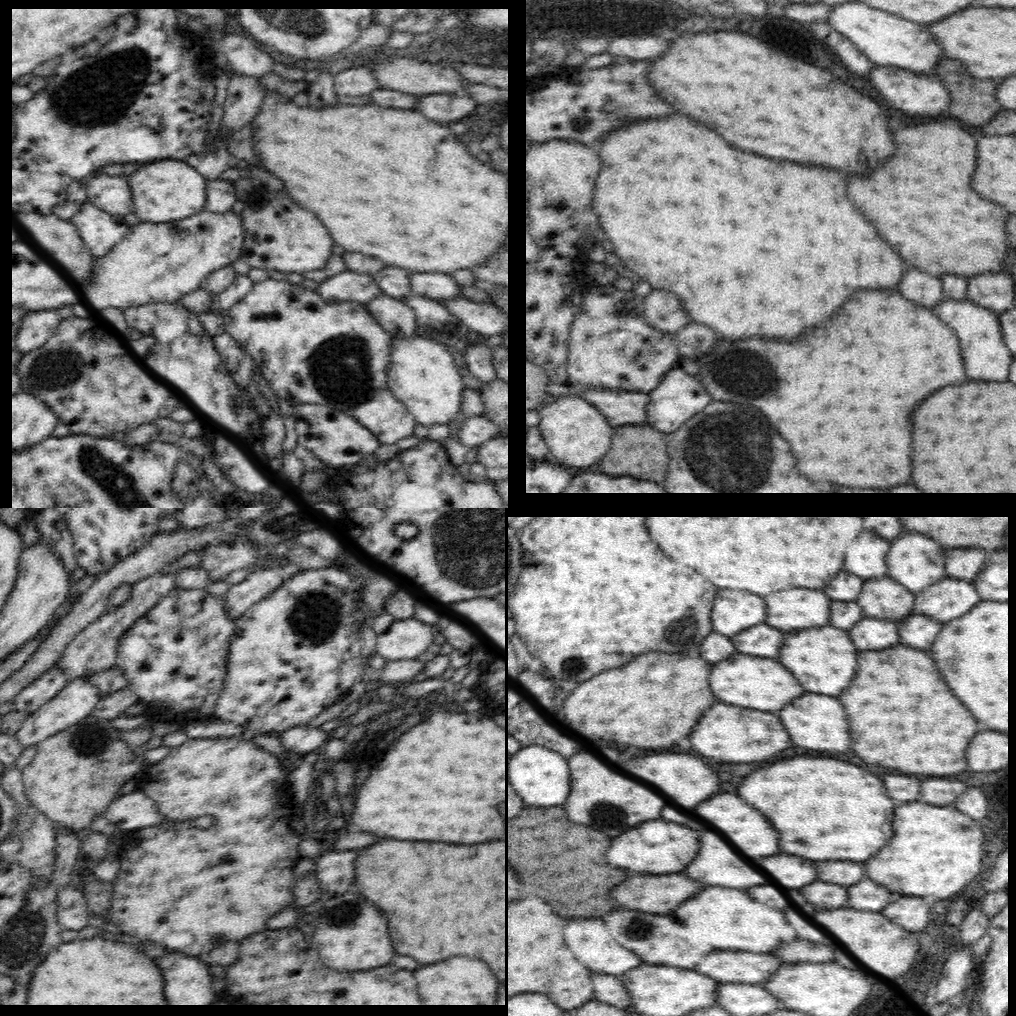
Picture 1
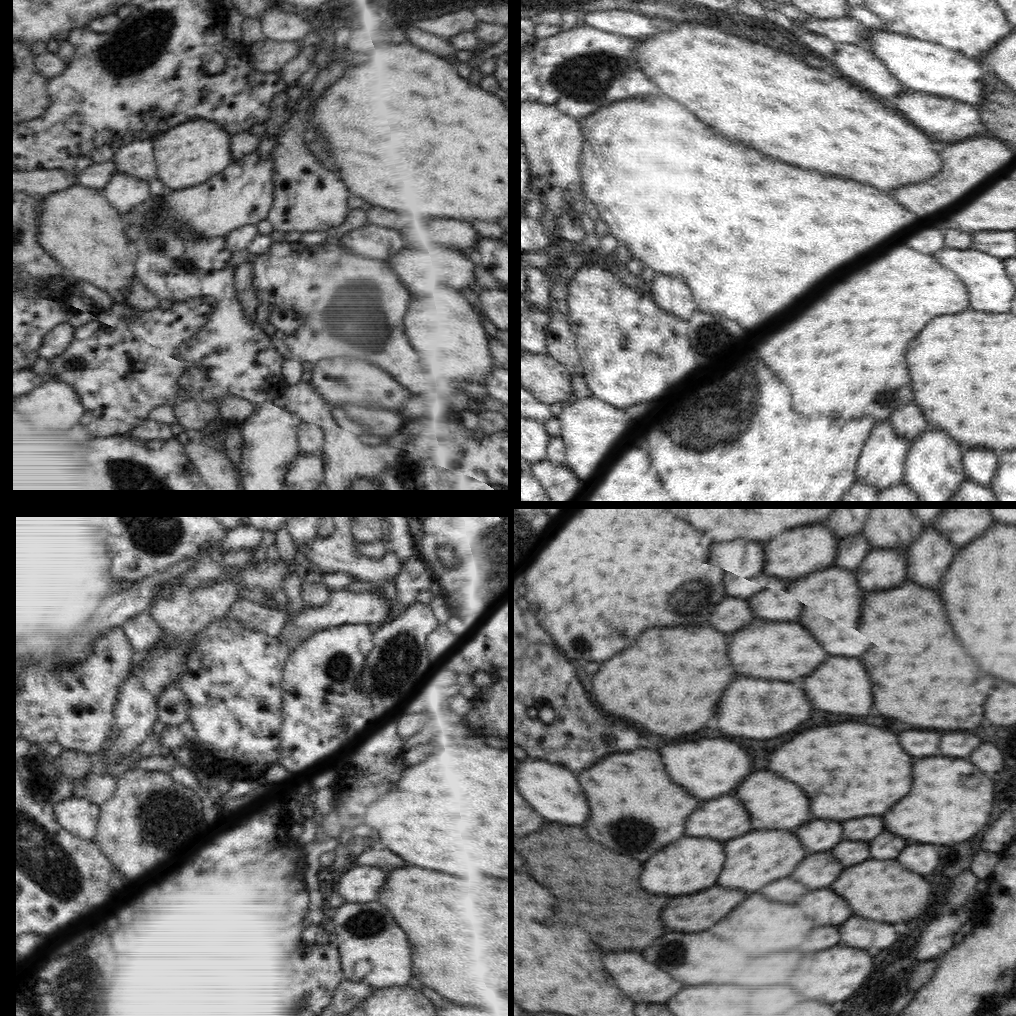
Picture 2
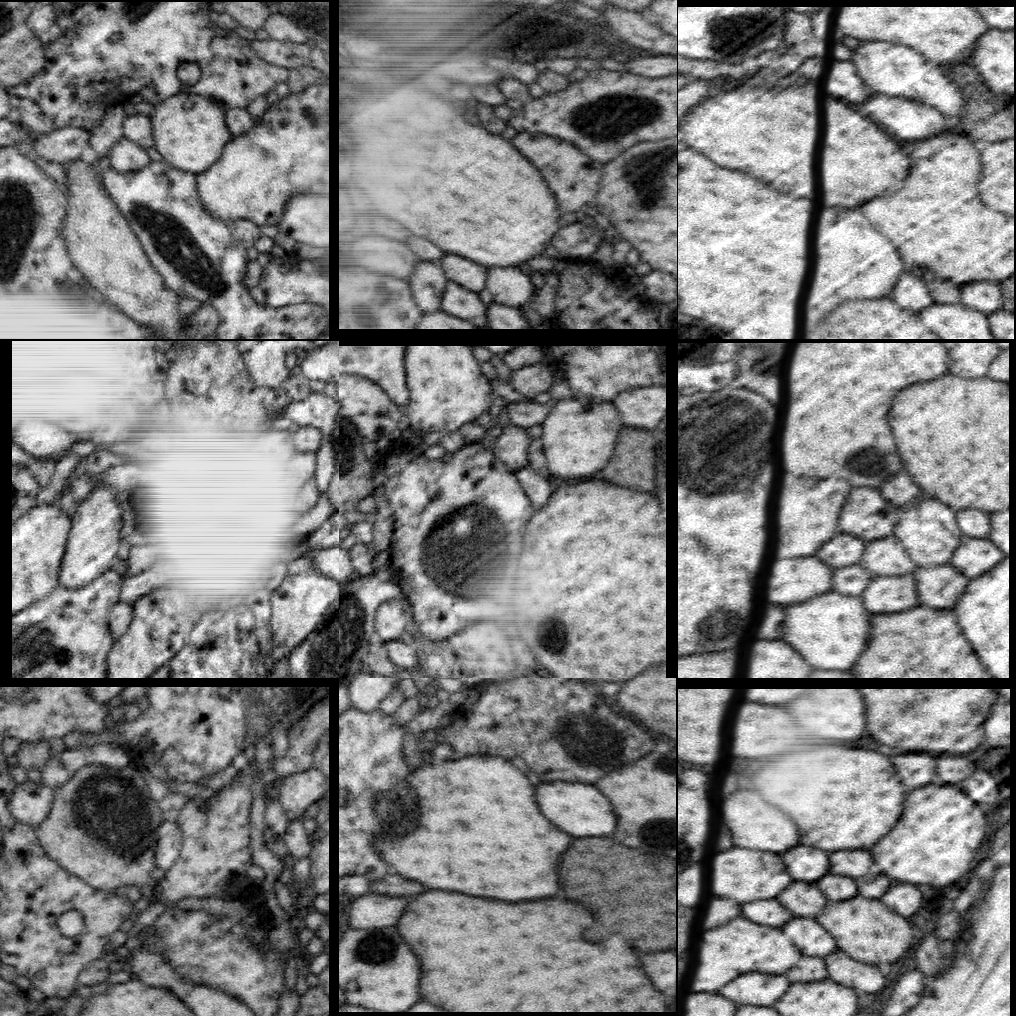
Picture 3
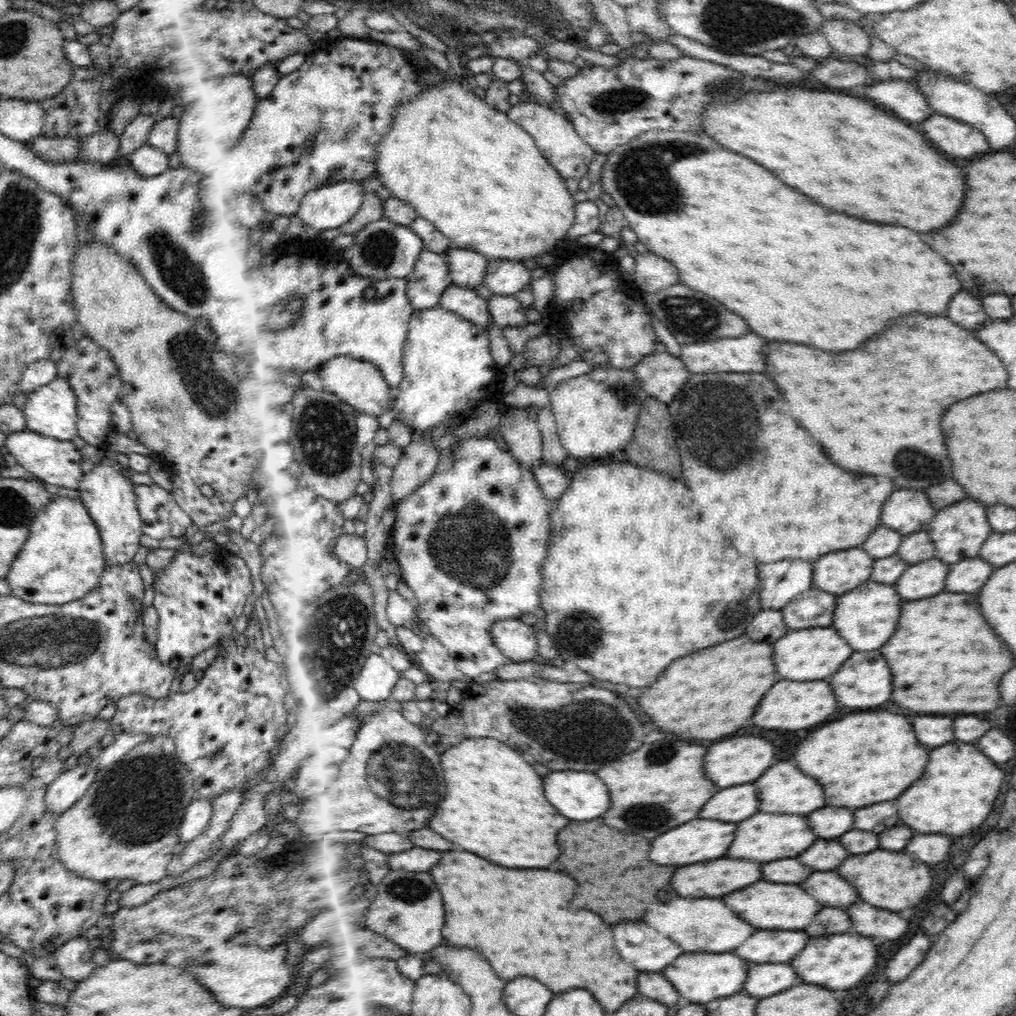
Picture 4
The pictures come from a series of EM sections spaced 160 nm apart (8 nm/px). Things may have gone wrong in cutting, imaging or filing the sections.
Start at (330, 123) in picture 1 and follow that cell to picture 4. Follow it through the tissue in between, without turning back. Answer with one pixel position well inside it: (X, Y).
(485, 181)

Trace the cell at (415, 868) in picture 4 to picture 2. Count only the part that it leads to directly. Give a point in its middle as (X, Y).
(359, 885)

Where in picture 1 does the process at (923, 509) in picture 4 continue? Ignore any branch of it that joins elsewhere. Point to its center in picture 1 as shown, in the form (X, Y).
(867, 559)

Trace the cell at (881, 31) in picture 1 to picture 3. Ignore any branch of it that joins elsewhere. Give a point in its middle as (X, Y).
(899, 71)

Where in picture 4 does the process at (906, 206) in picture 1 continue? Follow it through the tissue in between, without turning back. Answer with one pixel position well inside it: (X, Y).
(995, 244)

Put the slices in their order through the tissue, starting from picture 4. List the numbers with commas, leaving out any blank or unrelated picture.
4, 3, 2, 1

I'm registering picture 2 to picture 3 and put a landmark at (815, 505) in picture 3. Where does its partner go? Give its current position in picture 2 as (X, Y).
(843, 450)

